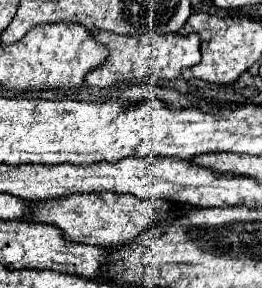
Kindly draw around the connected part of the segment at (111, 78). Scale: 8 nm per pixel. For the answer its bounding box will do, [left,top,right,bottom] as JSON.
[85,31,201,87]

